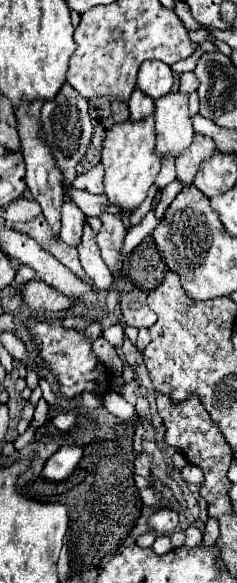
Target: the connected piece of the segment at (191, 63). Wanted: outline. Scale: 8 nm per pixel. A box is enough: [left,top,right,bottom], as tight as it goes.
[171,46,203,72]

